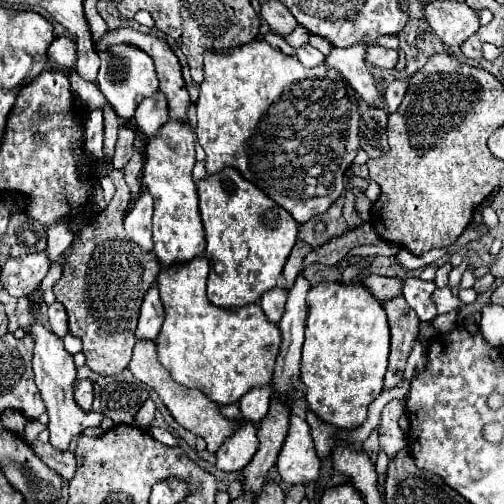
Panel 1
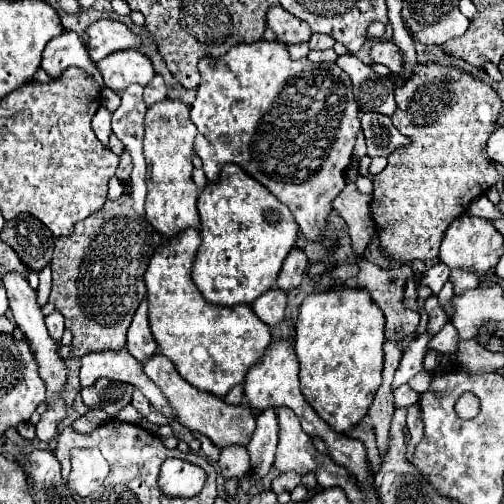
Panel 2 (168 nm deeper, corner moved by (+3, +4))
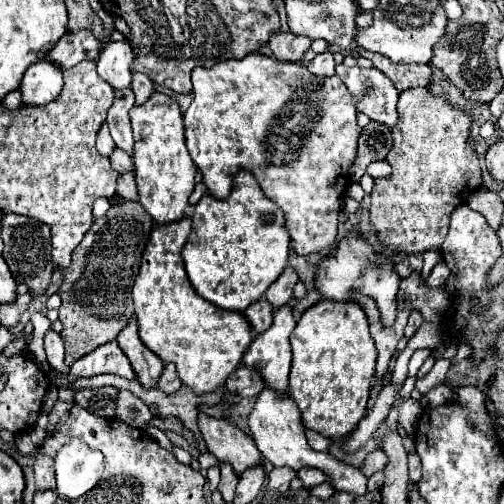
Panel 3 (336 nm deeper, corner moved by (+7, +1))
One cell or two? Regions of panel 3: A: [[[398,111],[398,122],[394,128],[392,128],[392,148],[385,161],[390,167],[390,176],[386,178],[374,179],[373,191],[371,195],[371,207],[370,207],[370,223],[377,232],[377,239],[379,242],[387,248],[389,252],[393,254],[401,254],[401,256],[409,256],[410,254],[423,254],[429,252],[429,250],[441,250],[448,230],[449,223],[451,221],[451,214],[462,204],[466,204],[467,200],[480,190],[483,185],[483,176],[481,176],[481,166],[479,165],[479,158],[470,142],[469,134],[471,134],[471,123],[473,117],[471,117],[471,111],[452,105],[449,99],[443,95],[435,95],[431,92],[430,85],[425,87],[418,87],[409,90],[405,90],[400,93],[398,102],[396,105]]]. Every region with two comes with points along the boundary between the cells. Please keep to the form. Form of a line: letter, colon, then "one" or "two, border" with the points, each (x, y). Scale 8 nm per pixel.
A: one

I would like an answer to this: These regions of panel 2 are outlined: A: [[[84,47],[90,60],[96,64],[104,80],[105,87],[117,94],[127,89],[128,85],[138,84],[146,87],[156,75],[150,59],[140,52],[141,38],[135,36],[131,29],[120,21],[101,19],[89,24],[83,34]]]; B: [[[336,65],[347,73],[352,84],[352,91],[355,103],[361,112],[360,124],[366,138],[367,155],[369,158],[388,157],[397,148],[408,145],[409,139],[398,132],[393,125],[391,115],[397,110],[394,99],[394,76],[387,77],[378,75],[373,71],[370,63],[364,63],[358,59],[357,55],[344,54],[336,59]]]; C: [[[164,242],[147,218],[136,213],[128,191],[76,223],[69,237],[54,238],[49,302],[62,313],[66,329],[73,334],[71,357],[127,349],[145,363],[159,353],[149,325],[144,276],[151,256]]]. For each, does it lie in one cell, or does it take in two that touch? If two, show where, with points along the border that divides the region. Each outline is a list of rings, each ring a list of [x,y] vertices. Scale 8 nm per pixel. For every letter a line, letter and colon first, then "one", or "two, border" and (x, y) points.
A: two, border (139, 50), (136, 47), (124, 48), (108, 54), (95, 63)
B: two, border (361, 114), (365, 111), (373, 111), (389, 116)
C: two, border (145, 300), (136, 307), (126, 329), (124, 348)

